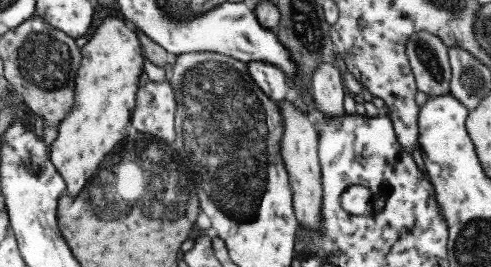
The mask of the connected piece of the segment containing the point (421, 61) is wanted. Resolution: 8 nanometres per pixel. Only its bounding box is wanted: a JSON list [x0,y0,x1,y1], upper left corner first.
[405,30,449,97]

